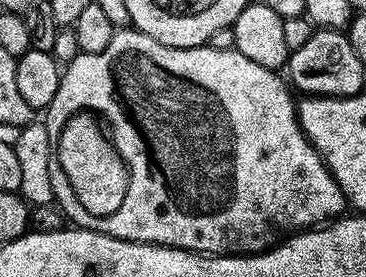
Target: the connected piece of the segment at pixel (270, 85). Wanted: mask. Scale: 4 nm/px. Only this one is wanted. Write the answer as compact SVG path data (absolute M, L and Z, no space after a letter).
M136 29L114 30L111 41L107 44L107 49L103 49L103 53L82 51L70 63L64 64L59 90L55 92L55 101L51 101L51 105L43 112L43 118L45 118L43 126L47 131L47 137L56 141L72 115L90 112L96 113L102 120L105 118L109 122L107 131L111 136L113 146L117 148L129 170L126 197L123 198L123 205L120 205L119 209L116 209L115 213L111 213L110 216L92 216L80 204L74 189L68 183L60 161L53 157L48 162L53 203L74 228L103 233L132 243L158 243L164 247L178 247L184 251L195 251L203 255L259 255L262 251L268 251L270 247L276 247L278 243L296 232L308 231L344 216L347 211L345 194L339 189L335 177L322 161L321 154L313 148L311 141L303 133L301 122L297 120L294 92L290 84L282 76L281 80L279 76L277 71L267 69L263 65L255 65L255 61L243 57L243 53L235 49L215 49L208 45L172 47L163 45L155 41L155 37L147 37L142 31Z

